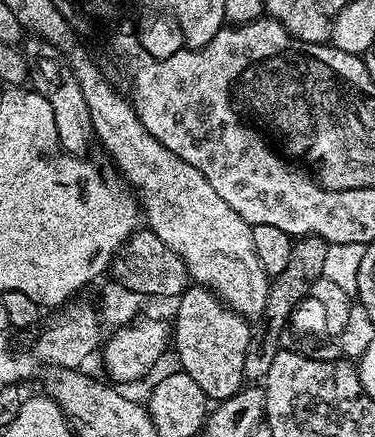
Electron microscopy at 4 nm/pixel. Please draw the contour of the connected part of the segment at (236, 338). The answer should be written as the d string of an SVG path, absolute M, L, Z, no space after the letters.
M190 287L181 294L176 305L177 330L172 330L171 341L174 346L177 344L180 368L203 387L210 402L225 401L243 388L243 355L249 346L250 322L234 309L228 309L209 289Z

